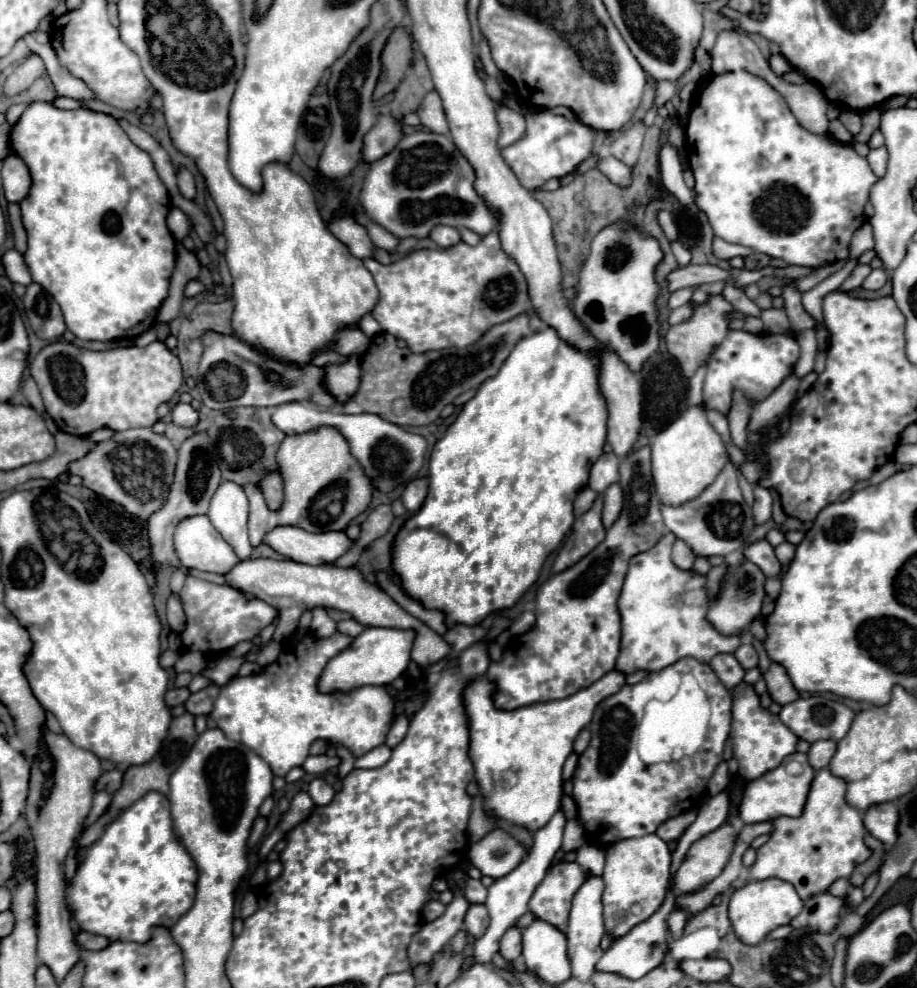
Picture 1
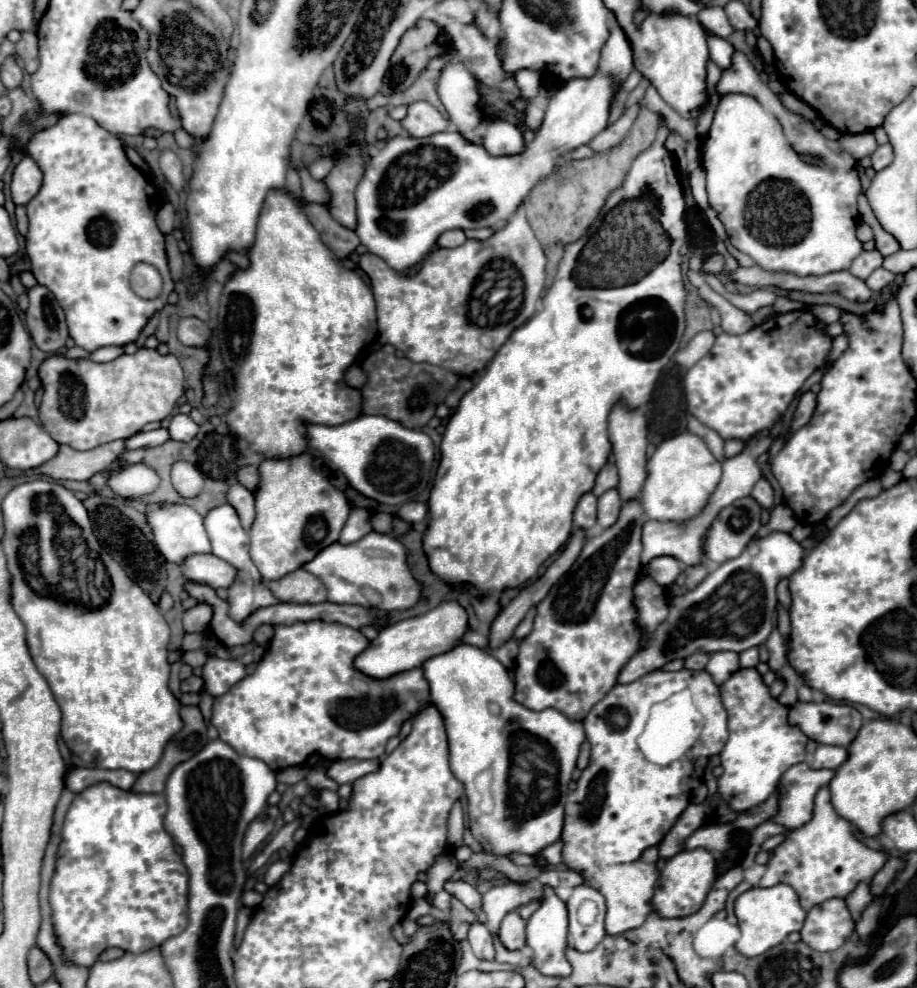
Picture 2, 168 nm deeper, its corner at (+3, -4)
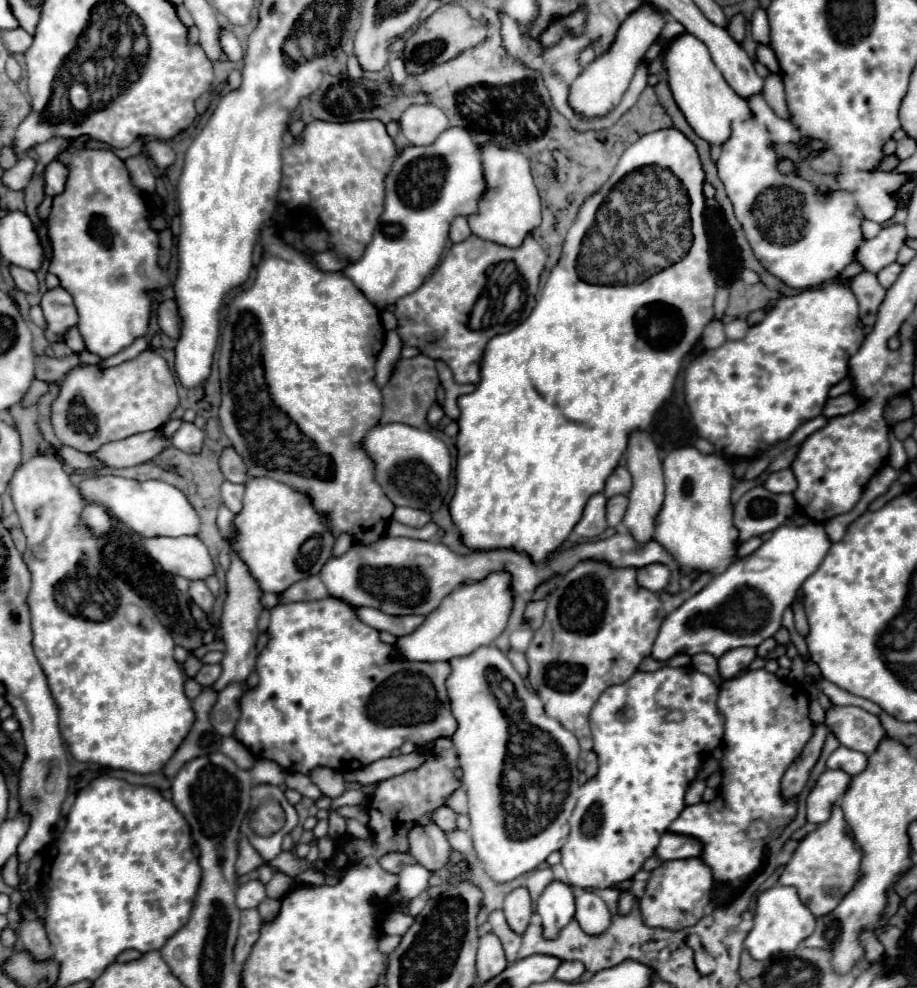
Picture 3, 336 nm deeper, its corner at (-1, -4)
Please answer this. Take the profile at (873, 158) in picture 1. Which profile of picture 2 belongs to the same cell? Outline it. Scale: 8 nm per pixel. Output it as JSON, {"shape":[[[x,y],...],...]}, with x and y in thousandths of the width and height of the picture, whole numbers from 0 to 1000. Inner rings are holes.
{"shape":[[[966,145],[966,147],[960,147],[957,153],[951,157],[951,169],[953,173],[962,173],[964,169],[968,169],[975,161],[975,155],[973,155],[973,147]]]}

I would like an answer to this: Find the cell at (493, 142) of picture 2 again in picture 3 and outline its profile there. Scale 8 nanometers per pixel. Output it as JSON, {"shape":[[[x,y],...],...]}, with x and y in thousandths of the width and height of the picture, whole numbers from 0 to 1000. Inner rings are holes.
{"shape":[[[530,145],[526,149],[526,163],[532,195],[523,203],[523,216],[510,220],[513,232],[526,242],[541,244],[552,250],[563,250],[585,228],[589,228],[589,199],[578,177],[576,161],[565,153]]]}

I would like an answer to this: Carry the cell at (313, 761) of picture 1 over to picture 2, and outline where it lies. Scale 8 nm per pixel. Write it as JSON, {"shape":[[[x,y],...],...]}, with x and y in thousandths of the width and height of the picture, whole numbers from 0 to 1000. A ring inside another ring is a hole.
{"shape":[[[379,768],[379,770],[364,770],[358,776],[358,784],[375,795],[375,793],[386,793],[388,788],[408,782],[410,778],[414,778],[414,770],[417,768],[406,768],[406,770],[390,770],[390,768]]]}

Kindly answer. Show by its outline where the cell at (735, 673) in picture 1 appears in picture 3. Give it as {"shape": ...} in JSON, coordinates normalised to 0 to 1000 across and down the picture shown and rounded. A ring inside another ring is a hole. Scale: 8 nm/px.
{"shape":[[[807,655],[807,657],[792,659],[783,667],[783,679],[785,679],[787,689],[807,683],[811,677],[816,677],[816,673],[822,669],[822,665],[824,665],[824,657],[820,657],[820,655]]]}

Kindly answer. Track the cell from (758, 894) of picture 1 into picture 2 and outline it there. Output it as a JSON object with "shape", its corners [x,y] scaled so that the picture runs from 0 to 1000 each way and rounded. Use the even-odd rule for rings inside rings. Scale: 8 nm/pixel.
{"shape":[[[844,896],[844,898],[820,898],[803,910],[803,928],[809,942],[809,948],[803,954],[803,961],[811,969],[827,969],[833,963],[851,956],[862,944],[872,942],[879,930],[879,922],[872,918],[868,902],[862,896]]]}

